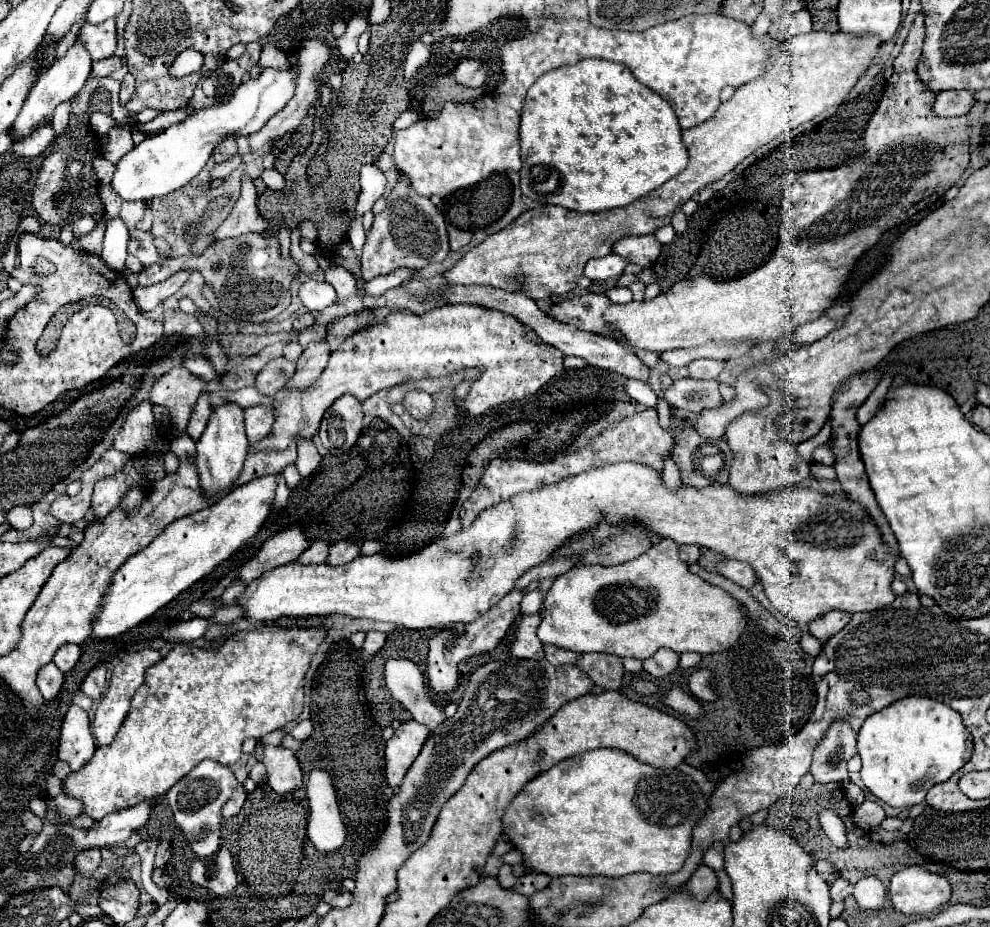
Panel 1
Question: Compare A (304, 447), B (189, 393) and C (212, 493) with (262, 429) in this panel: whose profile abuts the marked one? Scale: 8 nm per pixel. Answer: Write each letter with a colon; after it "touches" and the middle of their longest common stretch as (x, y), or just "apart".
A: apart
B: apart
C: touches (244, 427)

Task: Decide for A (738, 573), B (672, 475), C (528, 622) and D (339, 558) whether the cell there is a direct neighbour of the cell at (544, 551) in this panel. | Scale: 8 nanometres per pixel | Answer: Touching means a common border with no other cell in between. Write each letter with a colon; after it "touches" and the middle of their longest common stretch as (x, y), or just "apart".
A: touches (746, 564)
B: touches (667, 486)
C: apart
D: touches (341, 565)

